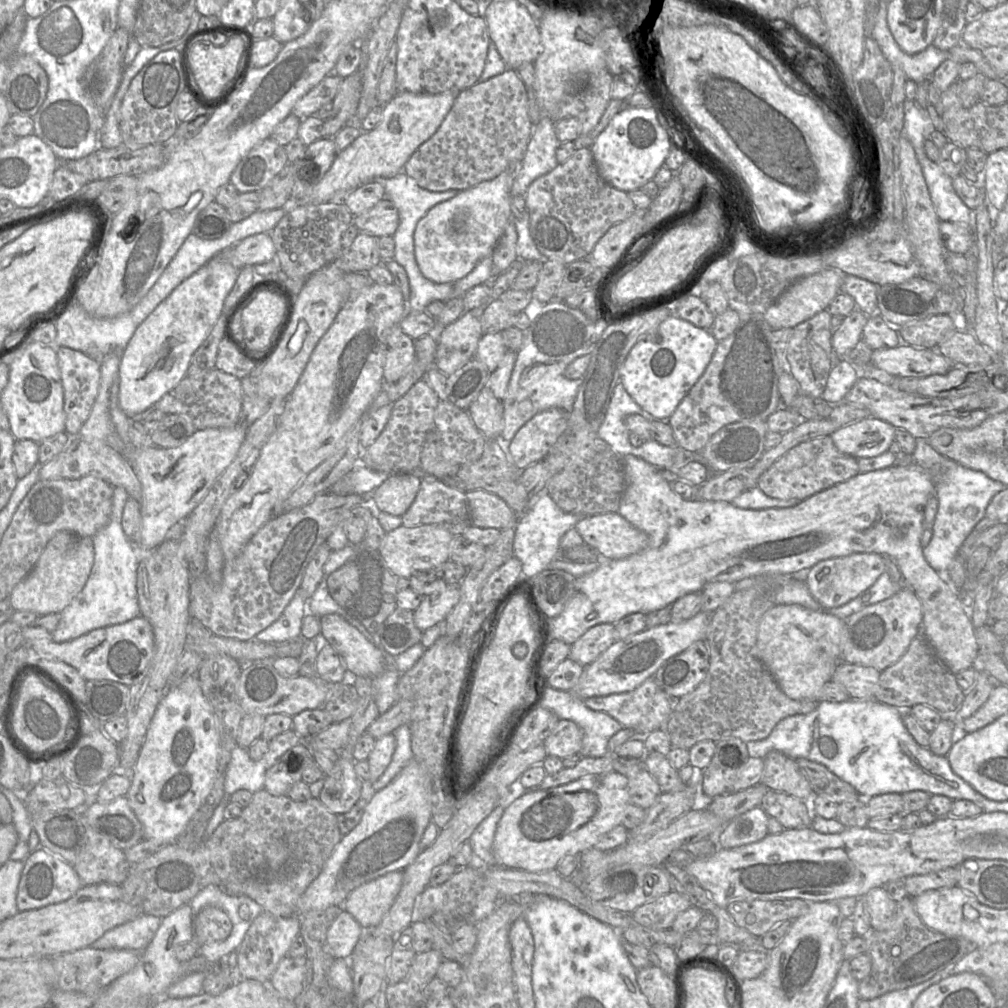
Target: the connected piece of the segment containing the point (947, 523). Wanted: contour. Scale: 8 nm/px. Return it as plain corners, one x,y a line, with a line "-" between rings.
935,450
934,456
925,456
919,465
925,467
935,479
935,495
938,510
932,528
932,538
923,548
927,562
946,578
954,558
959,554
964,540
984,518
992,498
1005,485
988,477
985,473
964,467

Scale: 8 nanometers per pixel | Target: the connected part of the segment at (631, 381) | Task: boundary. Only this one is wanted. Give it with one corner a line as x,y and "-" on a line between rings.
671,314
634,344
621,369
620,382
644,411
657,420
668,420
704,373
717,343
710,329
699,328

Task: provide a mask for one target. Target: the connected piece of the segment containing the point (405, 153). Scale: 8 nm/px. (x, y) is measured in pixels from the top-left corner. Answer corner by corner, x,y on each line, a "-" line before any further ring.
397,92
383,105
382,119
368,132
362,132
349,146
339,152
323,178
302,200
290,204
321,204
338,199
338,193
348,193
373,180
385,180
404,170
410,156
439,128
450,111
457,93
438,94

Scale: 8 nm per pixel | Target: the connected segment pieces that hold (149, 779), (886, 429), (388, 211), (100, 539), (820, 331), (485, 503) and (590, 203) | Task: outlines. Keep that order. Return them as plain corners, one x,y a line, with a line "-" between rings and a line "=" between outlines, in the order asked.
196,675
173,685
161,698
137,762
126,798
143,827
144,839
173,843
200,809
218,770
219,734
213,710
=
868,417
842,426
830,437
841,453
858,459
886,452
895,440
895,433
896,428
890,423
=
385,197
368,211
355,216
352,224
359,232
374,237
393,236
399,225
399,213
396,206
=
113,487
112,509
108,523
93,537
94,563
80,593
60,612
60,620
51,640
62,643
92,630
121,624
140,615
136,588
139,553
147,552
136,546
124,533
122,512
128,494
124,488
=
827,309
792,328
786,350
787,371
796,379
800,392
805,395
821,397
826,387
830,370
837,360
831,344
832,334
831,314
=
477,489
466,492
471,524
481,528
515,529
518,515
497,495
=
581,148
577,149
573,155
564,163
558,164
556,168
554,168
549,173
535,179
527,189
525,194
525,203
526,208
529,213
529,231
531,238
537,248
537,250
547,259
560,262
564,265
570,264
577,260
583,259
587,257
591,251
593,250
596,243
599,239
614,225
619,222
622,222
629,218
635,211
636,207
632,200
629,198
626,192
620,191
606,181
604,181
598,173
593,154
589,148

